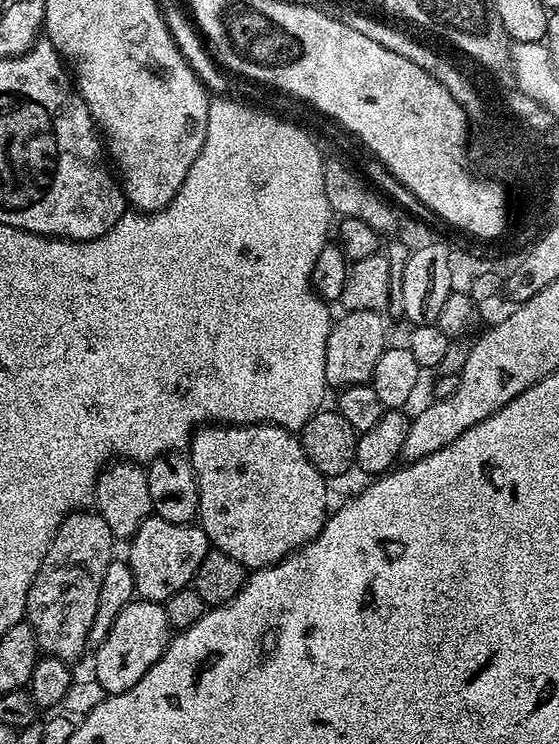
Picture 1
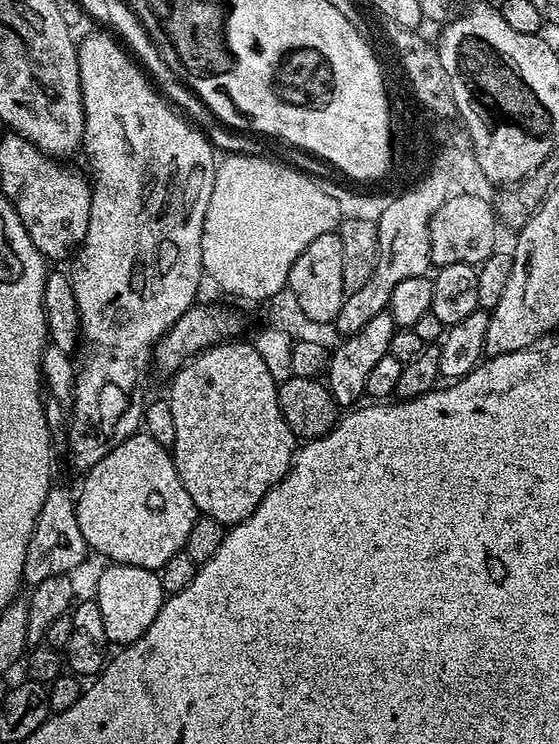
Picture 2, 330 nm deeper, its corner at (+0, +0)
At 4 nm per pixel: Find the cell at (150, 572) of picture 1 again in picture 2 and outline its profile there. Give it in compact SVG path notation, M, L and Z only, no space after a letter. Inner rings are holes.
M139 430L115 445L83 476L84 485L80 488L80 496L75 497L75 507L78 528L93 553L101 552L105 561L113 564L158 570L166 566L174 554L184 551L184 543L190 538L190 530L194 530L198 513L190 494L186 494L182 486L182 478L178 478L171 451L154 442L147 432Z

